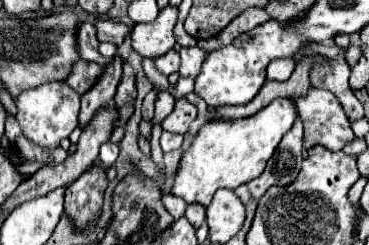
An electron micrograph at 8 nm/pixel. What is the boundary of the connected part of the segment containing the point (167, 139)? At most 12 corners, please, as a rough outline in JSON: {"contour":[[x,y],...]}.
{"contour":[[161,134],[163,152],[177,150],[183,144],[183,136]]}

